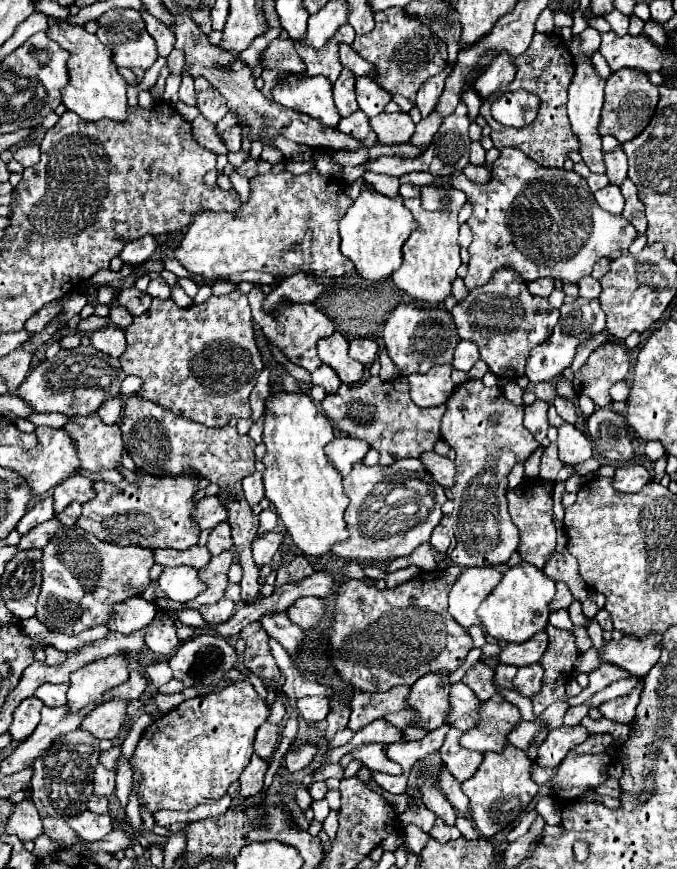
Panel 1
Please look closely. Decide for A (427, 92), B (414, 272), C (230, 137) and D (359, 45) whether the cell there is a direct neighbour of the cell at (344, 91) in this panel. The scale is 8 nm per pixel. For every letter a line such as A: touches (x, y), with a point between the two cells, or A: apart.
A: apart
B: apart
C: apart
D: apart

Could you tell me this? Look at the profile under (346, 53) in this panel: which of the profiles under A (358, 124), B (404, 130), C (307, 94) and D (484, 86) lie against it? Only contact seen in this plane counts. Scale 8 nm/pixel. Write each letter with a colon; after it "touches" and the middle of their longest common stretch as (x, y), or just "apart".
A: apart
B: apart
C: apart
D: apart

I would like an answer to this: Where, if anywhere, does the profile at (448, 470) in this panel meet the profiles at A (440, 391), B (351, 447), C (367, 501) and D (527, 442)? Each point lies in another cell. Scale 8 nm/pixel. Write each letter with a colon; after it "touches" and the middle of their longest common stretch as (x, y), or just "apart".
A: apart
B: apart
C: touches (433, 477)
D: touches (455, 474)

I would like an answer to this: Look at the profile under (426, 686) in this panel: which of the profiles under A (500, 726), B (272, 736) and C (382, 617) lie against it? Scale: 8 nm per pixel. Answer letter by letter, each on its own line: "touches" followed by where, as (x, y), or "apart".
A: apart
B: apart
C: touches (429, 673)

